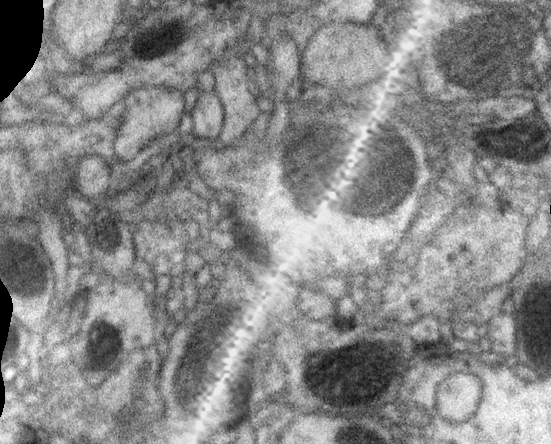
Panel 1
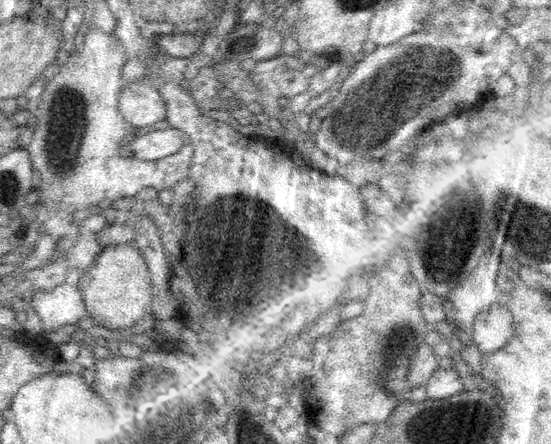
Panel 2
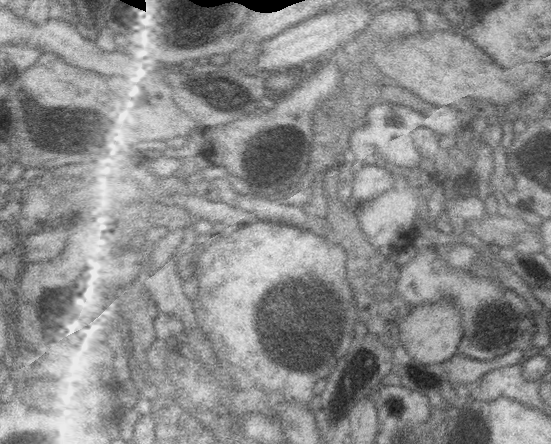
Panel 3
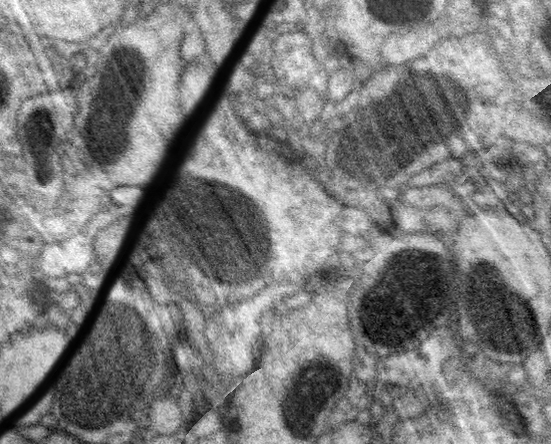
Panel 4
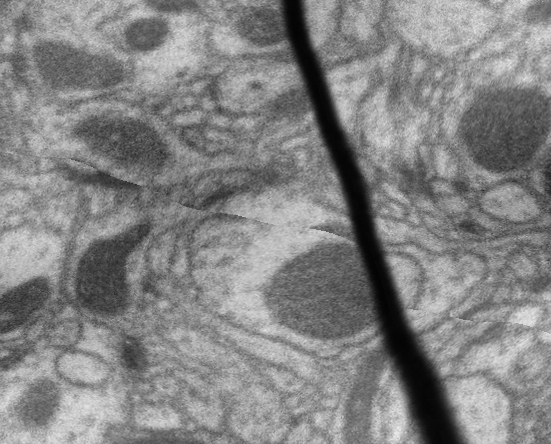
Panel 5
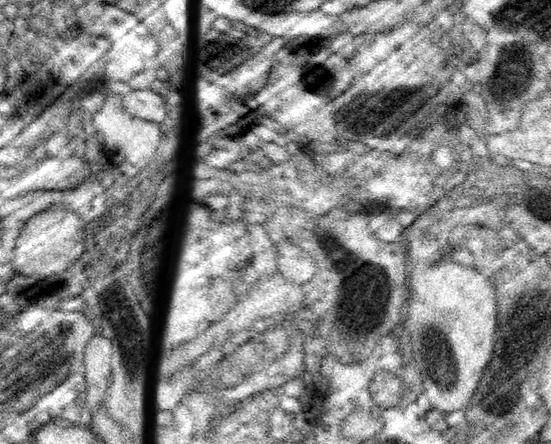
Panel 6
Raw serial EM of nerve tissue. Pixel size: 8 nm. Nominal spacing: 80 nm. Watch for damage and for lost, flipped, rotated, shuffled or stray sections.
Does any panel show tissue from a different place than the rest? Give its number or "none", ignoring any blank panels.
none

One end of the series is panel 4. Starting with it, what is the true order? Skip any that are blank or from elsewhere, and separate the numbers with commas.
4, 2, 1, 5, 6, 3

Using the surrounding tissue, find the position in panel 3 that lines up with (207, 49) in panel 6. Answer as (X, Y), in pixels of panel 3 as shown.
(243, 87)

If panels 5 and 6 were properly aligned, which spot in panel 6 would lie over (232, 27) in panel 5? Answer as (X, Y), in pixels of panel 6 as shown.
(246, 61)

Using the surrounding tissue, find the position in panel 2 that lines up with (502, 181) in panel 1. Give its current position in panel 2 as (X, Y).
(292, 421)

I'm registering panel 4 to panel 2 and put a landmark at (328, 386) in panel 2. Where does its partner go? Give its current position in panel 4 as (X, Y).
(252, 411)

